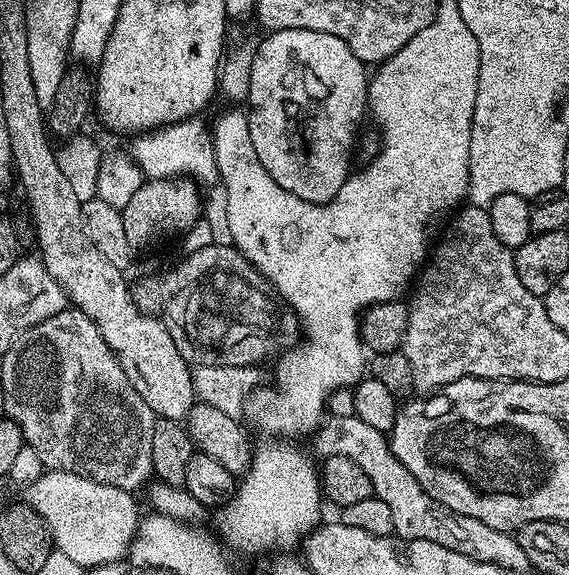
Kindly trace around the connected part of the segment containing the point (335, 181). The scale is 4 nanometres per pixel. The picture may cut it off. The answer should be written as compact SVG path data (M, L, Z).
M306 29L274 30L253 54L251 83L247 98L247 116L251 141L267 175L291 195L312 205L323 205L337 194L349 178L353 144L357 128L367 117L369 82L366 62L357 58L355 51L343 39L323 31Z

